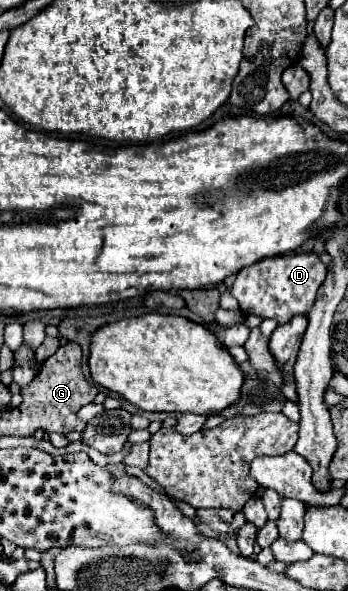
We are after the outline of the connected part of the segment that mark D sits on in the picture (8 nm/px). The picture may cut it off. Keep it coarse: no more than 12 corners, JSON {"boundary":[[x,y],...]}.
{"boundary":[[315,253],[267,257],[237,273],[241,313],[307,315],[327,267]]}

